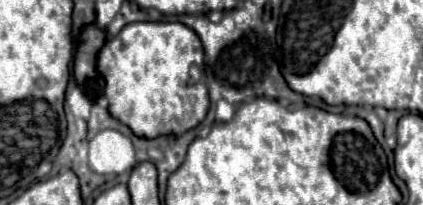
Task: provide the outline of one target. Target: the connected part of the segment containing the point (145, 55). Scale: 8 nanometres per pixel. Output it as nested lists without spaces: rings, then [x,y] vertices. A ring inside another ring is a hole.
[[[131,23],[129,27],[125,27],[119,35],[115,35],[109,43],[105,43],[105,47],[99,51],[97,55],[97,73],[105,79],[105,97],[109,101],[109,113],[111,117],[115,117],[117,121],[125,123],[137,137],[143,137],[143,139],[157,139],[161,135],[173,135],[173,137],[181,137],[185,131],[197,127],[205,115],[207,115],[207,109],[209,109],[209,95],[207,95],[207,87],[205,87],[205,81],[199,81],[195,83],[193,87],[187,87],[187,79],[189,79],[189,69],[191,65],[197,65],[197,67],[203,67],[203,45],[199,41],[199,37],[195,35],[193,29],[185,27],[183,23]]]

